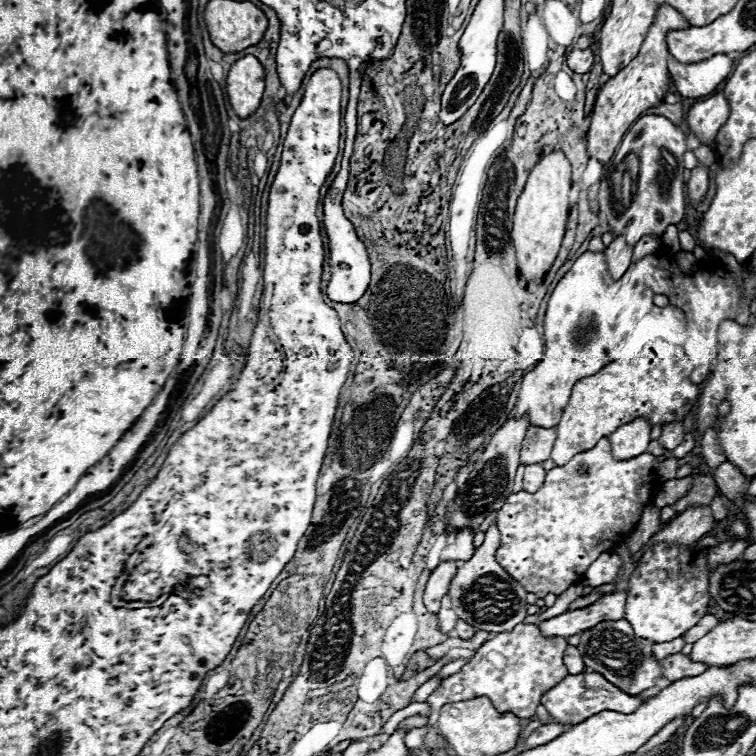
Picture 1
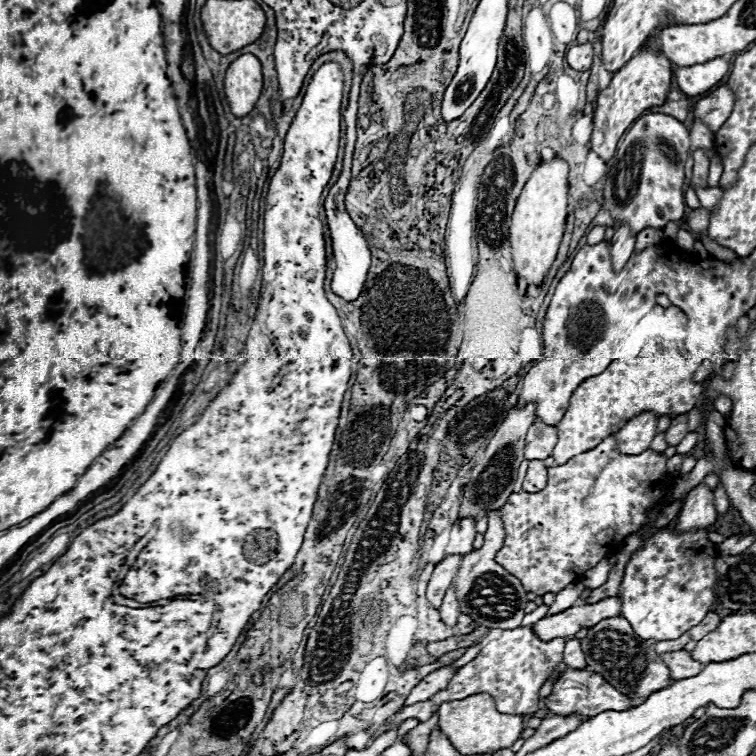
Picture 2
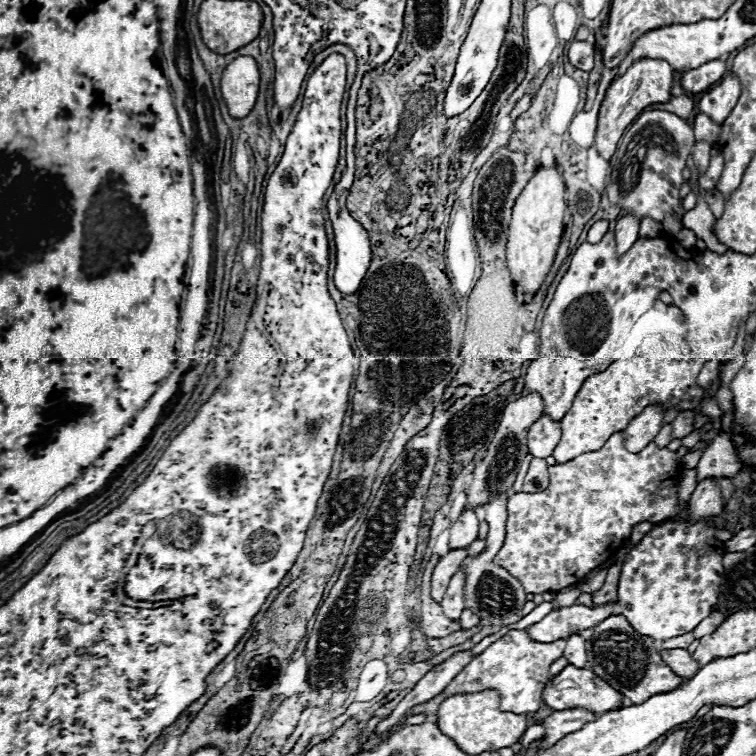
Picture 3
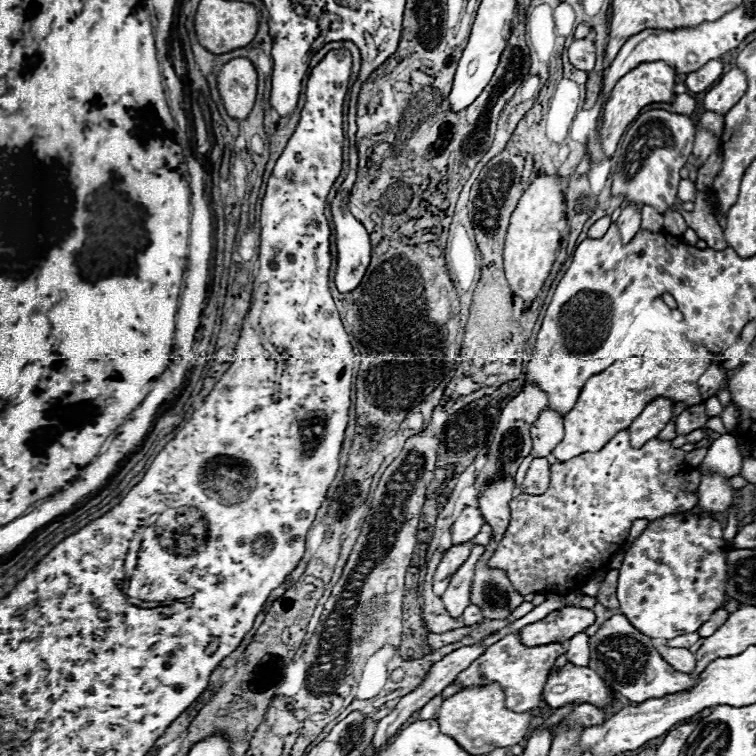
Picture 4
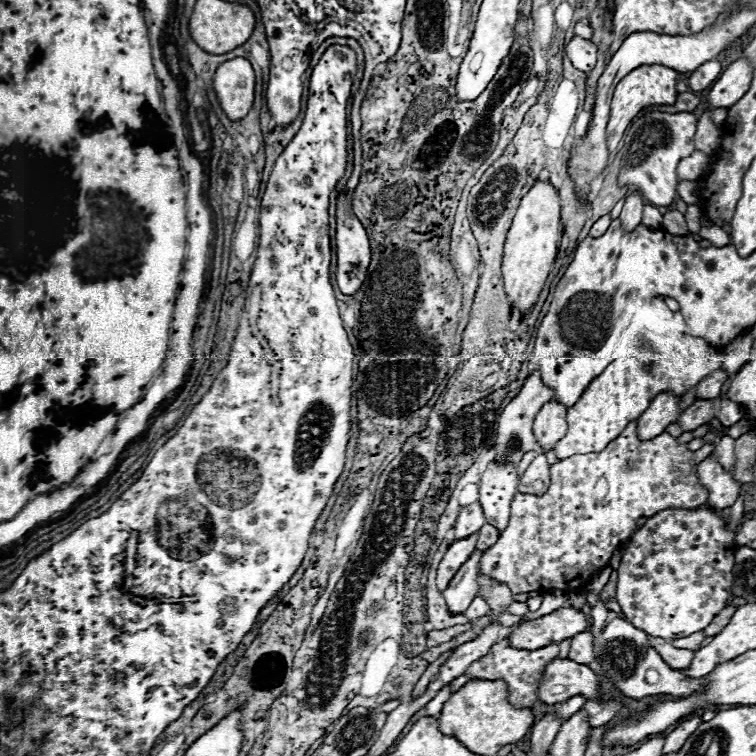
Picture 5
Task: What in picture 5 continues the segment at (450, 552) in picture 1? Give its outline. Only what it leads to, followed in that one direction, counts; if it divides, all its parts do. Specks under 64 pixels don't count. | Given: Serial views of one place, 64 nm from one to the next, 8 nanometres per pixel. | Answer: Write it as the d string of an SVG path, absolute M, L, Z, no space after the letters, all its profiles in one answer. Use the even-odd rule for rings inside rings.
M474 502L470 506L464 506L460 510L460 516L458 516L456 526L454 526L456 540L462 540L462 538L468 538L468 536L476 534L484 524L486 524L486 520L484 520L482 508L480 508L478 502Z

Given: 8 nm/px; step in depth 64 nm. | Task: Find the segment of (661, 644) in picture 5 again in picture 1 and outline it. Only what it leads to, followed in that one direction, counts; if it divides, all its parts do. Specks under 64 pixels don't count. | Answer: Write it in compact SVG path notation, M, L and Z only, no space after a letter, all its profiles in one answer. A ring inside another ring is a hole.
M670 654L660 664L664 666L664 678L668 678L670 682L676 682L676 680L688 678L688 676L696 676L696 674L702 674L704 670L708 670L706 664L692 662L684 654Z

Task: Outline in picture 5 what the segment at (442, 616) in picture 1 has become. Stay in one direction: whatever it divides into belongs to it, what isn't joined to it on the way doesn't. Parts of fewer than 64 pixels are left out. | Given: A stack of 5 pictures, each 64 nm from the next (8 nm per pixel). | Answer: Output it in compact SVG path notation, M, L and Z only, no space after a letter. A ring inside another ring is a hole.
M474 550L470 558L462 564L462 568L456 572L456 576L450 580L450 586L442 592L452 614L462 614L478 594L476 574L480 570L482 552L484 550Z

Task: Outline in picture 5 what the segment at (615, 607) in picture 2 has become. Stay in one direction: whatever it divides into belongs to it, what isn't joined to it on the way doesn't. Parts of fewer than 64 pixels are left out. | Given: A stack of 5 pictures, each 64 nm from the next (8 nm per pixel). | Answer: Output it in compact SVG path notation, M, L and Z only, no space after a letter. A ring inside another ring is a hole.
M558 608L538 620L520 624L512 634L510 642L516 648L538 650L552 642L562 642L588 628L588 616L576 608Z

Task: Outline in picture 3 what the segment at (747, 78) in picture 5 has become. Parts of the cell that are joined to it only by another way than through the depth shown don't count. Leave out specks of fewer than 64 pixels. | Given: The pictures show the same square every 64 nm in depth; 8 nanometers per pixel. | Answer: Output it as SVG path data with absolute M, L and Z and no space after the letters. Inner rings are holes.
M726 76L716 88L712 88L702 100L700 100L700 112L710 116L712 122L722 124L724 118L732 112L740 96L740 82L734 76Z

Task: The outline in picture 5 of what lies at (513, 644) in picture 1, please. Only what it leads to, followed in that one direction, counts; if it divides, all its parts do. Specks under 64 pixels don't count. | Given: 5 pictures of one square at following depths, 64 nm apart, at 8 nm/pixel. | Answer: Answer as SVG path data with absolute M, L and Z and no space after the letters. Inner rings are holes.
M504 638L498 640L484 658L472 662L472 666L464 674L468 676L468 680L504 680L508 686L508 702L516 708L532 708L532 704L538 702L538 684L544 674L544 666L558 658L558 652L558 644L548 644L540 650L522 650L510 646L510 640Z

